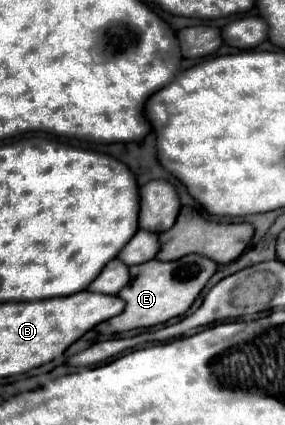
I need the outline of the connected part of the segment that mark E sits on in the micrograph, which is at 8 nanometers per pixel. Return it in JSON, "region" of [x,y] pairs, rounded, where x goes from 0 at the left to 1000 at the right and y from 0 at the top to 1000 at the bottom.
{"region":[[[653,600],[646,609],[604,614],[604,619],[547,619],[547,609],[456,628],[456,666],[414,689],[421,704],[435,704],[442,722],[421,741],[365,755],[337,769],[344,784],[435,784],[463,774],[505,774],[540,769],[561,760],[582,760],[604,746],[646,741],[681,704],[702,694],[709,675],[730,666],[730,656],[751,647],[758,619],[737,609],[716,609],[702,600]]]}

